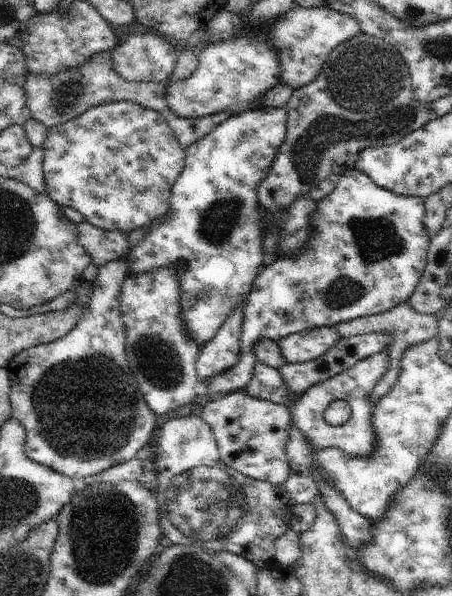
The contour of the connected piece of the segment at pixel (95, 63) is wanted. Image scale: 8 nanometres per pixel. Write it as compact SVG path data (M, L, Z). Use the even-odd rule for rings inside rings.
M187 47L178 54L178 60L168 80L161 83L155 82L130 82L123 79L115 70L111 50L94 53L88 60L81 64L79 69L67 68L64 72L56 76L34 76L26 74L26 78L22 83L25 88L30 114L37 121L46 125L48 129L64 124L66 121L79 117L88 109L100 106L109 102L133 102L146 108L151 108L161 112L163 117L170 123L173 133L176 135L177 141L181 147L186 149L199 141L208 133L211 133L215 126L223 123L227 118L234 115L233 112L220 111L205 117L197 119L178 118L166 104L164 89L167 84L183 81L187 79L198 66L197 51Z

